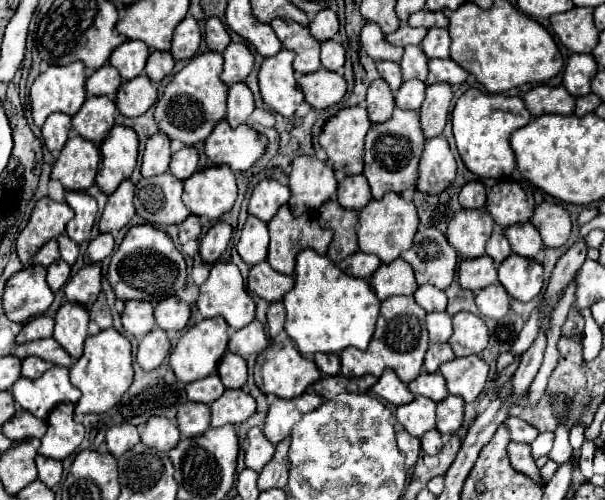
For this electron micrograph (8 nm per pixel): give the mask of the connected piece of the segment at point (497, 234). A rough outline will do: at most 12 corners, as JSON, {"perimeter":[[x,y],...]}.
{"perimeter":[[495,226],[487,250],[497,264],[511,256],[503,228]]}

